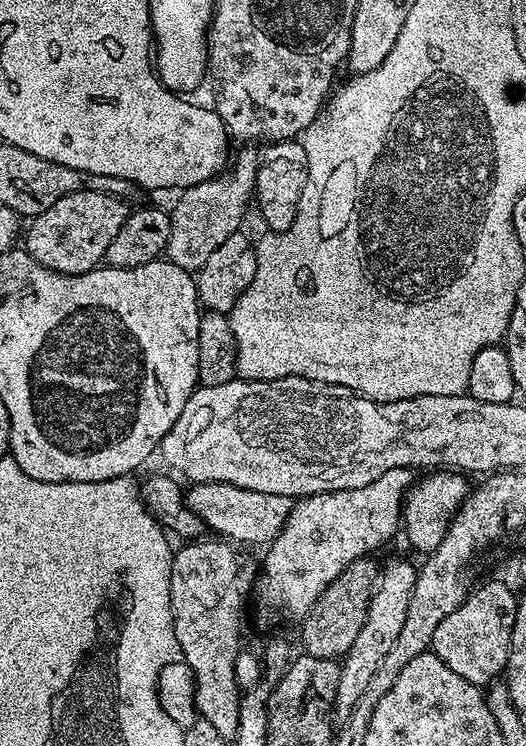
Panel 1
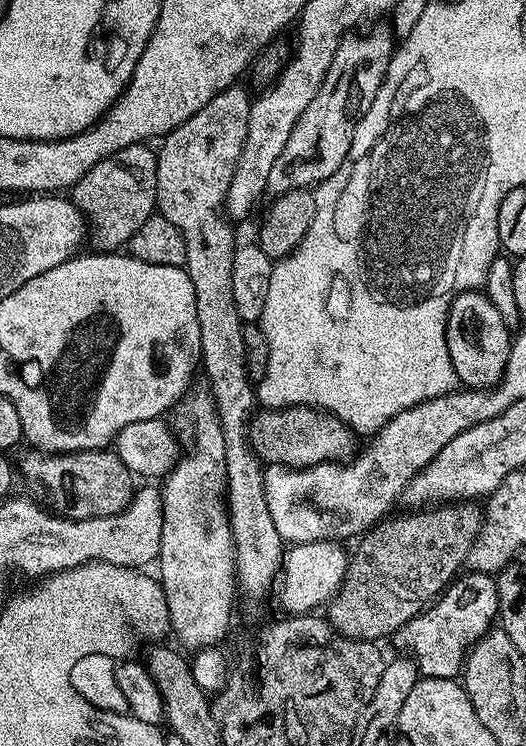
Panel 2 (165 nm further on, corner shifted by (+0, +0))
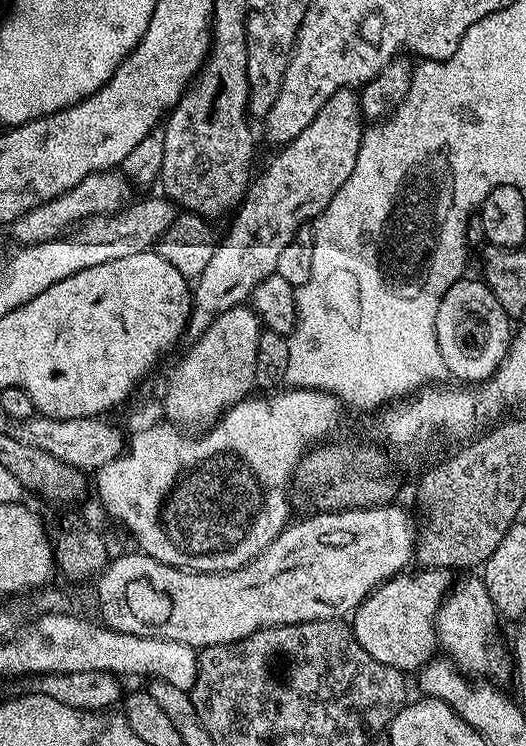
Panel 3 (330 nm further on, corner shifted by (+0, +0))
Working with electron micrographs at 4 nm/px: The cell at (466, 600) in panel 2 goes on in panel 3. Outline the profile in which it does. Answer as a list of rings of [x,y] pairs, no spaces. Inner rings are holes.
[[[425,568],[416,570],[413,576],[408,575],[391,576],[379,588],[374,589],[350,616],[350,627],[358,646],[362,646],[370,658],[378,658],[378,662],[394,666],[405,674],[411,674],[412,671],[415,673],[437,655],[436,615],[454,579],[453,573],[446,568]]]

